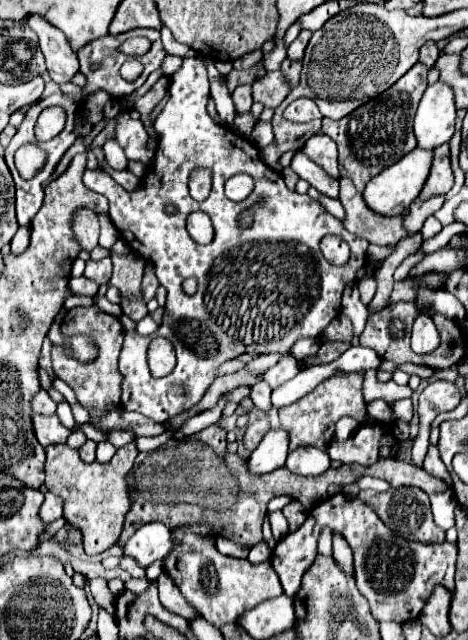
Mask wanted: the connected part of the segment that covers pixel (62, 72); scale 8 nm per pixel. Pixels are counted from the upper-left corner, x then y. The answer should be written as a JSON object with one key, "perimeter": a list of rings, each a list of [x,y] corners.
{"perimeter":[[[28,19],[28,27],[40,37],[40,51],[44,53],[48,73],[56,83],[66,83],[79,72],[77,54],[66,37],[44,19]]]}

